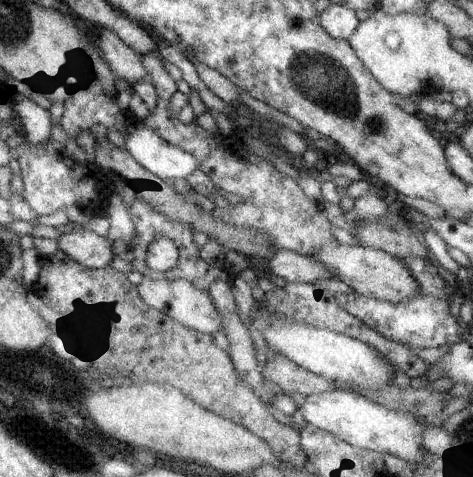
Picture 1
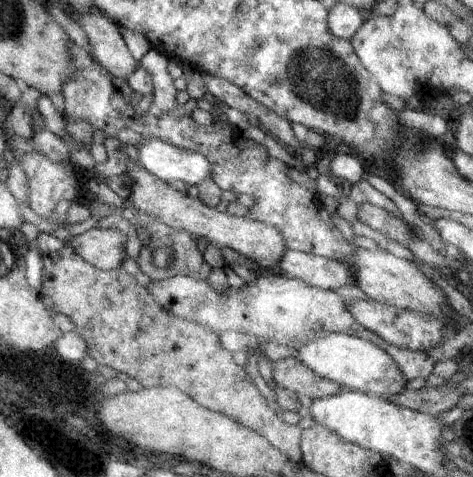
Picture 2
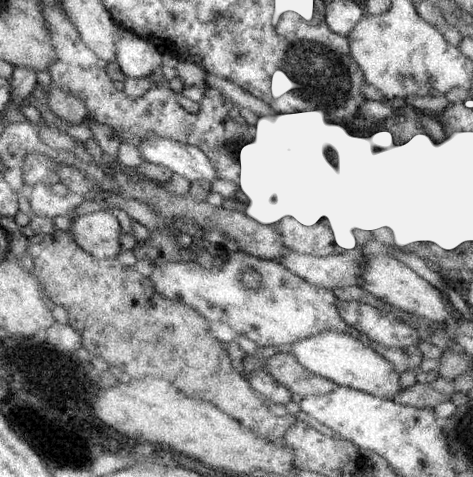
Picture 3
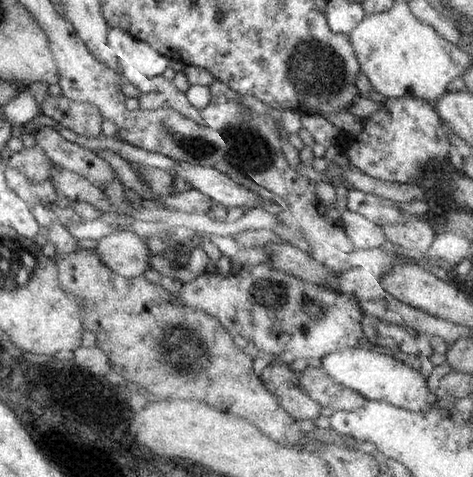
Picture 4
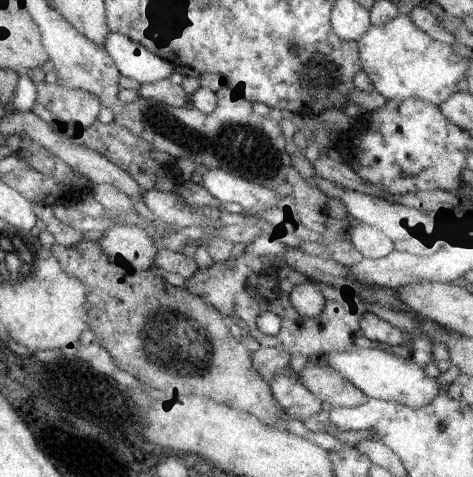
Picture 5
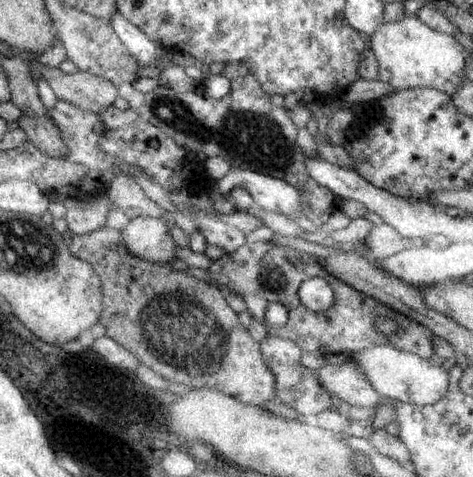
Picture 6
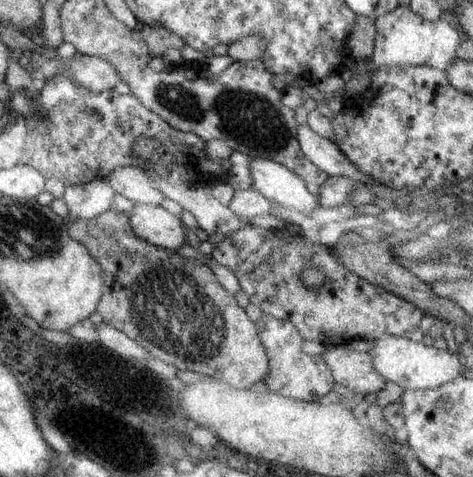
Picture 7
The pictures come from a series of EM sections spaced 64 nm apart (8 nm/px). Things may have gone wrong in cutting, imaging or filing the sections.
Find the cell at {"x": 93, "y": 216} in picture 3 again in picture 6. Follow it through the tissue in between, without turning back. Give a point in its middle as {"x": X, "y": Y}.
{"x": 147, "y": 239}

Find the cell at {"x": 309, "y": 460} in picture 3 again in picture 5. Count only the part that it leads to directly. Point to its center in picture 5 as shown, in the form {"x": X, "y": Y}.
{"x": 352, "y": 466}

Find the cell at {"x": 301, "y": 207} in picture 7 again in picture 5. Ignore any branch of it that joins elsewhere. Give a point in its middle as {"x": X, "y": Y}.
{"x": 226, "y": 188}

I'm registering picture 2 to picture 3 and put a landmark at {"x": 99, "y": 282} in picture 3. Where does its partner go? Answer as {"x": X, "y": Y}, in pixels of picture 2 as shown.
{"x": 112, "y": 294}

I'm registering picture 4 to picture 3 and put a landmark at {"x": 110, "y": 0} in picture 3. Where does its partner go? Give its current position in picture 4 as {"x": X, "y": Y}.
{"x": 109, "y": 4}

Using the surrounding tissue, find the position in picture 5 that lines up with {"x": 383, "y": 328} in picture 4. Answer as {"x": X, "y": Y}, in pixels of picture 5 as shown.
{"x": 377, "y": 321}

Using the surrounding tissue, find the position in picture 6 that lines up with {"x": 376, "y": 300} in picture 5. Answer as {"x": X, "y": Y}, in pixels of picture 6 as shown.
{"x": 384, "y": 294}

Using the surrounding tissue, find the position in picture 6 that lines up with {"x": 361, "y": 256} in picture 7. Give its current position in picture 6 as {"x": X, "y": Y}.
{"x": 365, "y": 272}

